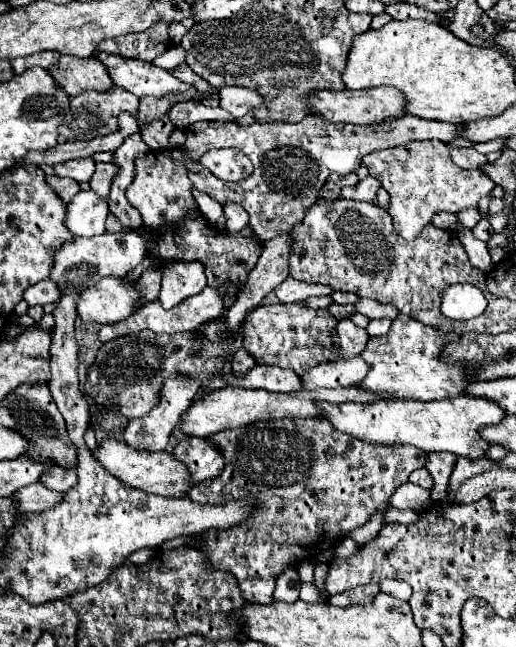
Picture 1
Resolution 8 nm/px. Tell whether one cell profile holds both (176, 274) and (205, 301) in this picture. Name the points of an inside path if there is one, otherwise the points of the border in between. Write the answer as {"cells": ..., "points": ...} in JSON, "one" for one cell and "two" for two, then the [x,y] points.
{"cells":"two","points":[[158,300],[165,309],[169,310],[179,305],[181,301],[200,293],[206,286]]}

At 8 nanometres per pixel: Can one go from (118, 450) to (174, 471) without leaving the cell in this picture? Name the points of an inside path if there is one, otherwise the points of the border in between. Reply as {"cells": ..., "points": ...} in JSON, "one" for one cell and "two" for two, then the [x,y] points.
{"cells":"one","points":[[130,471],[172,475]]}

